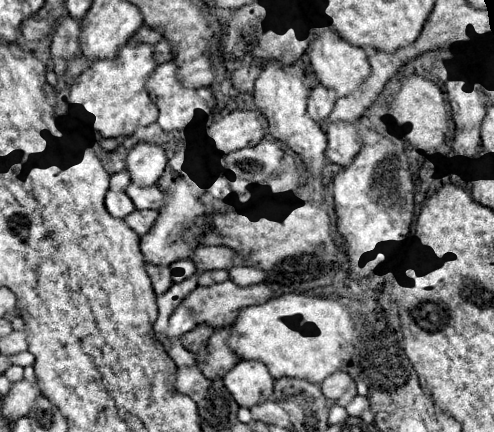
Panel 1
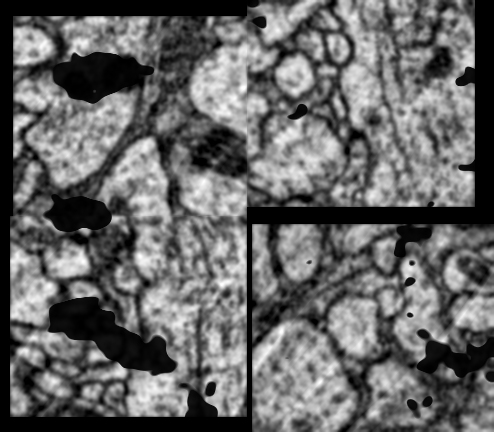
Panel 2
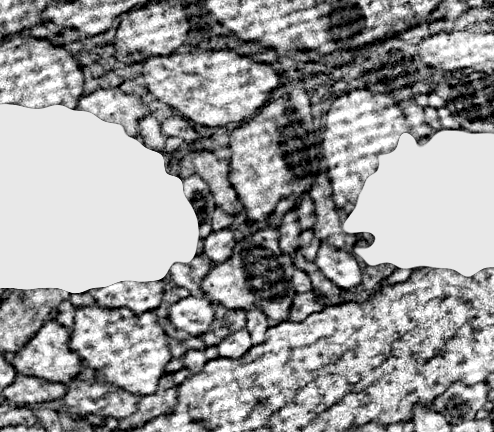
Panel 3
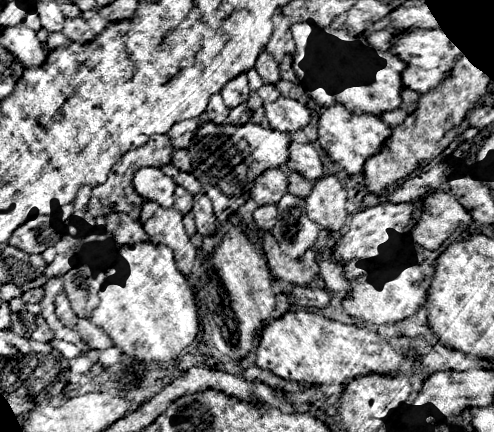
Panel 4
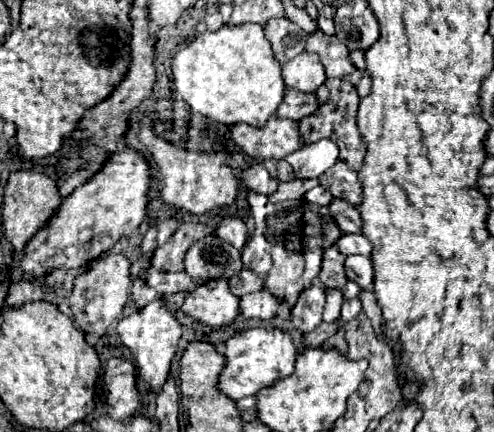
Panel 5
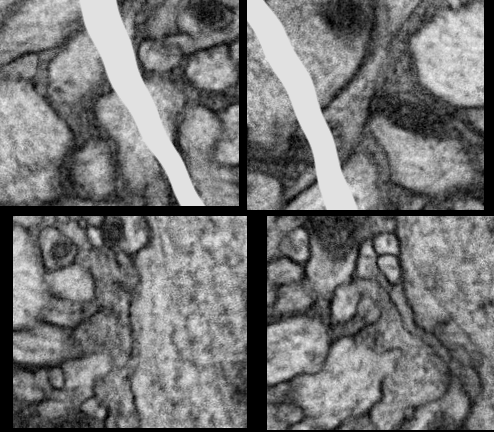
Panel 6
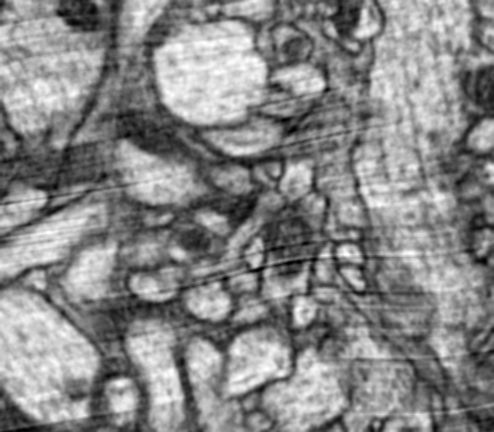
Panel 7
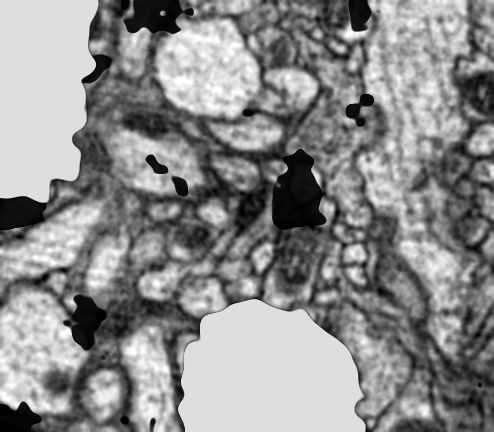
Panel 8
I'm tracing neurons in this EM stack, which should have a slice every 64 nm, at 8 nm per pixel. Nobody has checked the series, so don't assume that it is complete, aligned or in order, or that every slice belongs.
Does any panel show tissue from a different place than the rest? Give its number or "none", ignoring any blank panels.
none

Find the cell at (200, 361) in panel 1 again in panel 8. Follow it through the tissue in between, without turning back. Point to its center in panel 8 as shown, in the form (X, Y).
(270, 103)

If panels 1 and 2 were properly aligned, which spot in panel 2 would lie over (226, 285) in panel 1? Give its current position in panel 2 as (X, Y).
(55, 355)

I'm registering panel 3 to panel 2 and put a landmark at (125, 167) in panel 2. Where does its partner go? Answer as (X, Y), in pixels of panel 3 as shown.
(250, 71)

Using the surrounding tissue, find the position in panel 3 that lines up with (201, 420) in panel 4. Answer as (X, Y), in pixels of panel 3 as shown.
(340, 16)

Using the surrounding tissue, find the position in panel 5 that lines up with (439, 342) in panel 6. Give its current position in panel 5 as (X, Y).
(403, 345)

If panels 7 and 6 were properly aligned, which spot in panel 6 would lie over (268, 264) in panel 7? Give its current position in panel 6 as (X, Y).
(312, 258)

